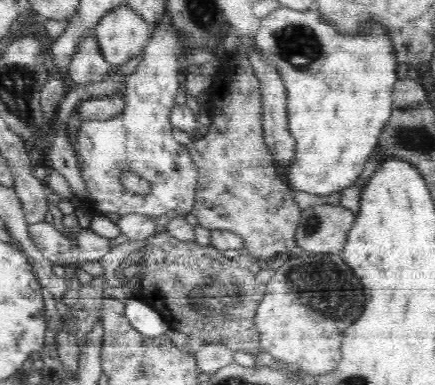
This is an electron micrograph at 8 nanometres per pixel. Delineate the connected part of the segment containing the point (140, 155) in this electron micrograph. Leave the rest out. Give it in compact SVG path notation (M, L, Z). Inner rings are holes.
M162 18L161 22L152 28L152 35L140 56L139 65L125 78L126 81L121 90L124 99L121 113L111 119L87 121L79 126L76 142L73 142L72 146L88 193L86 205L90 205L96 215L106 216L107 213L117 213L121 216L127 213L138 213L157 219L169 211L175 211L175 215L191 218L190 212L195 205L198 169L188 153L189 147L172 138L174 127L170 121L175 96L182 89L179 78L184 71L184 66L177 60L177 55L183 52L183 49L180 33L176 31L174 24L168 23L168 18ZM127 171L132 171L147 181L151 185L150 192L143 196L127 190L121 182L123 173Z

